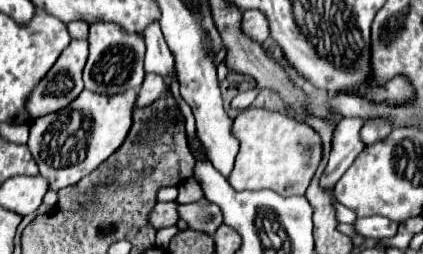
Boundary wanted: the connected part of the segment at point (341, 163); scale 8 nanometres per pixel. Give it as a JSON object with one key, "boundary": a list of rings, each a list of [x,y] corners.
{"boundary":[[[342,118],[332,134],[332,150],[328,158],[328,166],[320,176],[320,188],[334,190],[336,182],[344,176],[344,172],[352,166],[356,156],[364,150],[364,144],[360,140],[360,128],[364,120],[362,118]]]}

